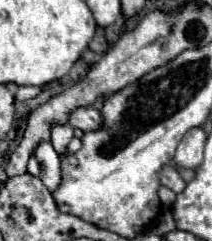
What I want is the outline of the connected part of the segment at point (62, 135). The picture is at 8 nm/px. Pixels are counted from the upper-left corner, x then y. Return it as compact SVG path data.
M53 126L51 128L51 146L55 148L57 154L65 154L67 146L73 138L73 128L71 126Z

